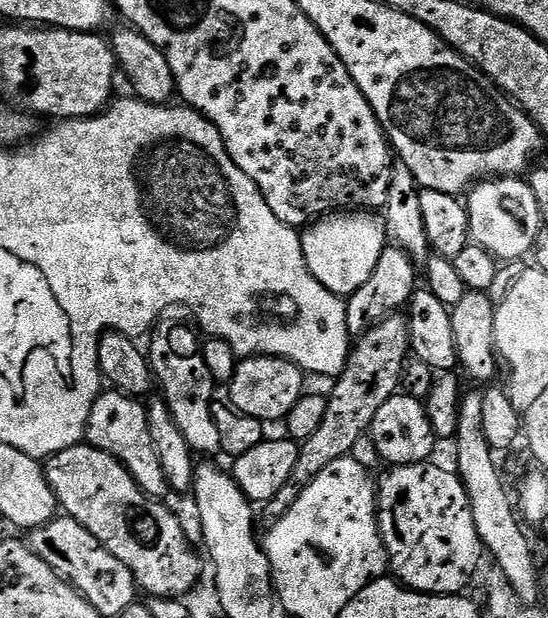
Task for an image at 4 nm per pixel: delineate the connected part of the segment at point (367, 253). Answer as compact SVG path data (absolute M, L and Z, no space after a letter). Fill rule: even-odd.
M335 211L305 226L300 236L308 271L324 288L343 299L368 283L368 275L372 275L388 244L386 222L374 211Z

